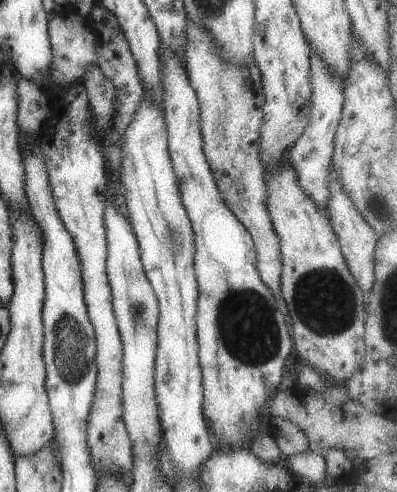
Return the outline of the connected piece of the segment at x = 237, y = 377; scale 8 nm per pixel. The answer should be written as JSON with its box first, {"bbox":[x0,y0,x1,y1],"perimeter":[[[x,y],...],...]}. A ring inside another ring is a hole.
{"bbox":[159,44,292,452],"perimeter":[[[161,44],[159,60],[163,86],[161,107],[167,131],[167,152],[177,180],[181,204],[187,212],[193,230],[193,270],[197,279],[198,294],[194,319],[198,362],[202,374],[202,413],[205,420],[211,424],[211,432],[215,436],[215,449],[223,448],[231,452],[237,448],[248,448],[259,436],[259,410],[276,394],[277,385],[283,378],[283,362],[292,352],[292,341],[289,339],[289,330],[273,294],[259,278],[253,239],[221,200],[221,193],[217,190],[209,164],[205,160],[197,97],[189,84],[184,61]]]}

